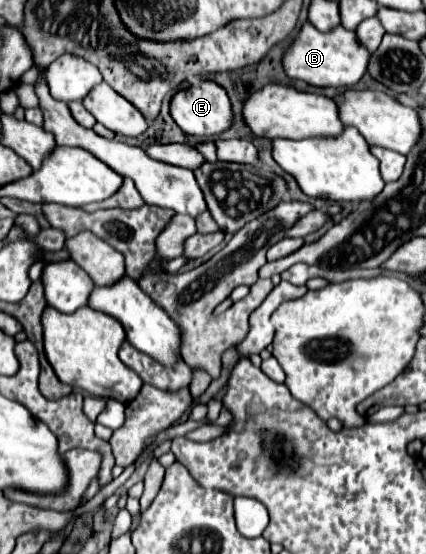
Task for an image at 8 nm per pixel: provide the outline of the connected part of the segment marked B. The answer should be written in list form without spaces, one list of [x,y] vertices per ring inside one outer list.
[[[304,21],[294,41],[286,47],[282,65],[290,79],[302,79],[316,87],[350,87],[356,85],[366,73],[368,59],[370,53],[366,47],[360,45],[354,31],[338,25],[326,33],[320,33],[318,29],[314,29],[314,25]]]

